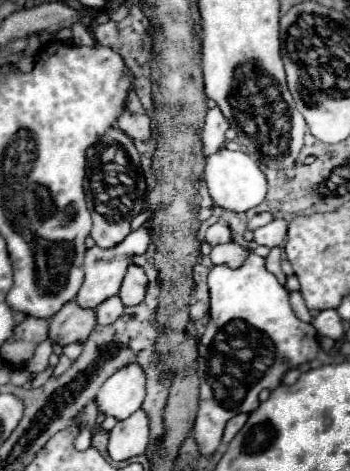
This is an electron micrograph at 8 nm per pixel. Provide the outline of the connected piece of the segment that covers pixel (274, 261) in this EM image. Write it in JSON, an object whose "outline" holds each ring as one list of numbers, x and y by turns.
{"outline":[[271,248,269,256,265,258,267,260,267,270,285,286,285,274,281,272,281,248]]}

